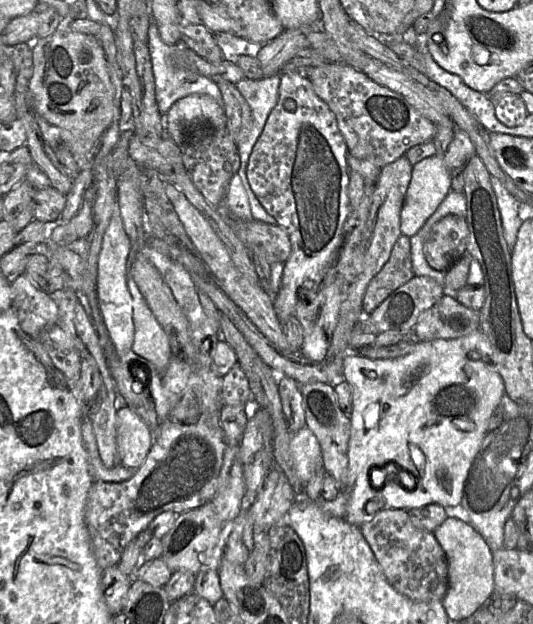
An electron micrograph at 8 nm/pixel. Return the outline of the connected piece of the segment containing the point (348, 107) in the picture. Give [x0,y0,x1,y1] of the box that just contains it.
[306,61,436,168]

